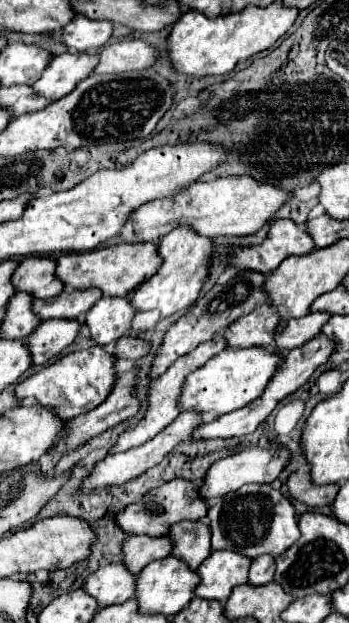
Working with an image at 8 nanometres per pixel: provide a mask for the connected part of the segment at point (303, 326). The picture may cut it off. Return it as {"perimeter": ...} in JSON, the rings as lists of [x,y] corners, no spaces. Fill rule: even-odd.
{"perimeter":[[[308,313],[300,319],[290,319],[278,325],[276,331],[276,349],[278,351],[290,351],[308,339],[316,337],[322,329],[322,325],[330,319],[330,313]]]}

